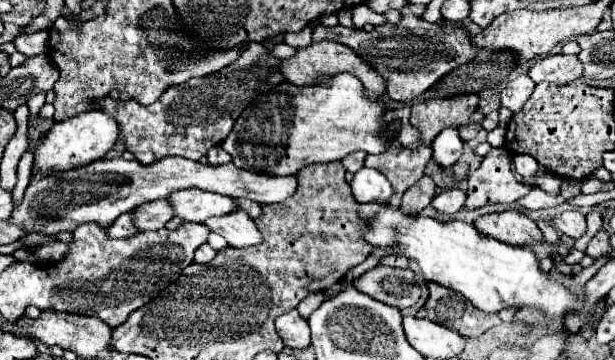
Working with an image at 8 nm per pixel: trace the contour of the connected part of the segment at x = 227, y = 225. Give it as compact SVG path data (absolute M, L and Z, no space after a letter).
M245 210L209 218L205 222L205 226L209 226L213 232L221 234L233 248L247 248L247 246L257 246L263 242L261 232L255 226L255 220L249 218L245 214Z

